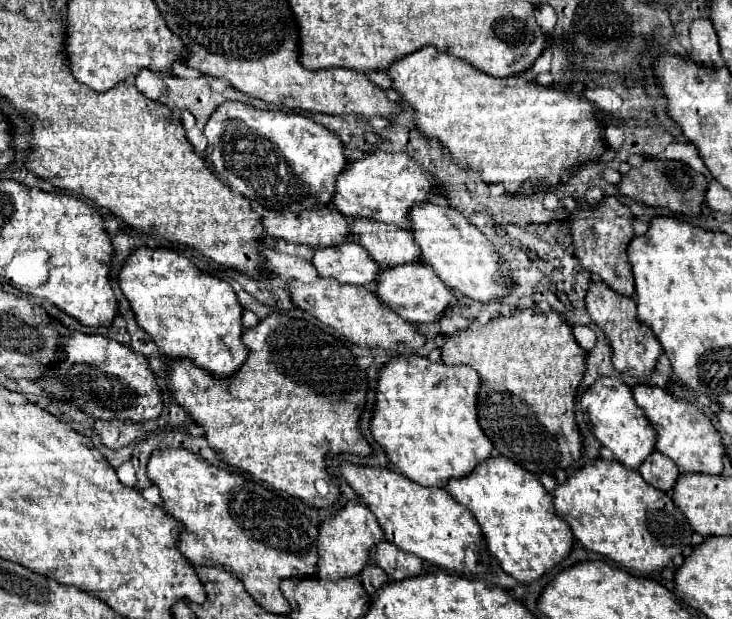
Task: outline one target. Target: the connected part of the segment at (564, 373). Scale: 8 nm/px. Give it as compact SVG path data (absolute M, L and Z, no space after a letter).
M527 307L527 309L515 309L511 313L511 317L495 317L493 321L481 325L477 321L471 321L467 329L463 329L461 333L455 333L455 335L443 335L443 347L439 349L441 351L441 359L443 363L451 363L451 365L469 365L473 367L479 377L481 377L481 383L479 383L479 391L477 391L477 415L479 415L479 427L483 429L483 433L487 435L489 441L493 441L493 447L499 455L519 463L521 467L529 469L531 473L547 473L547 475L553 475L557 469L567 469L573 461L579 459L581 455L581 435L579 435L579 429L577 429L577 423L575 423L575 407L573 407L573 401L575 401L575 391L579 387L579 381L583 377L583 371L585 371L585 351L577 345L573 333L571 333L571 327L567 325L567 321L549 311L549 313L541 313L539 307Z

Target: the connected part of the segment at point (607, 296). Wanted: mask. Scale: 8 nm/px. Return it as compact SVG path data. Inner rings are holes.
M599 281L599 283L589 283L589 289L585 293L585 307L587 307L591 319L603 329L603 333L611 341L615 369L619 369L621 373L635 375L635 377L649 377L657 363L657 357L663 353L663 349L661 349L659 341L655 339L653 331L645 325L639 325L635 301L631 297L625 297L625 295L609 289L603 281Z

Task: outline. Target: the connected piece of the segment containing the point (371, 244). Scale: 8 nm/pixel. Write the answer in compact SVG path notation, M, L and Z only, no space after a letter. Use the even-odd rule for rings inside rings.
M367 218L354 219L349 241L363 245L371 259L381 267L413 263L421 255L419 247L413 243L411 231L407 235L407 229L397 229L397 225L385 225Z

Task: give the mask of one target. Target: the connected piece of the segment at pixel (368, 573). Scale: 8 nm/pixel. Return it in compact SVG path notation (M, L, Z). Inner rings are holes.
M365 565L363 567L363 571L357 575L363 583L363 587L365 587L365 591L369 593L369 595L373 595L377 589L379 589L379 585L383 585L385 581L387 581L387 575L383 573L383 569L379 569L377 565Z

